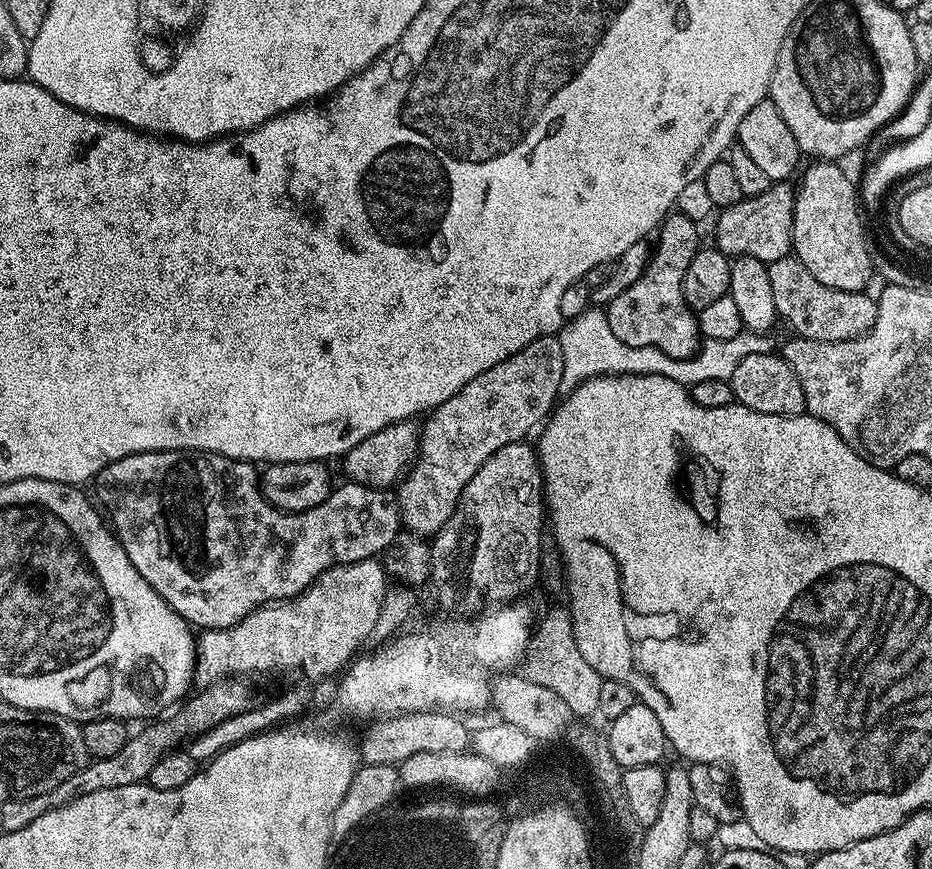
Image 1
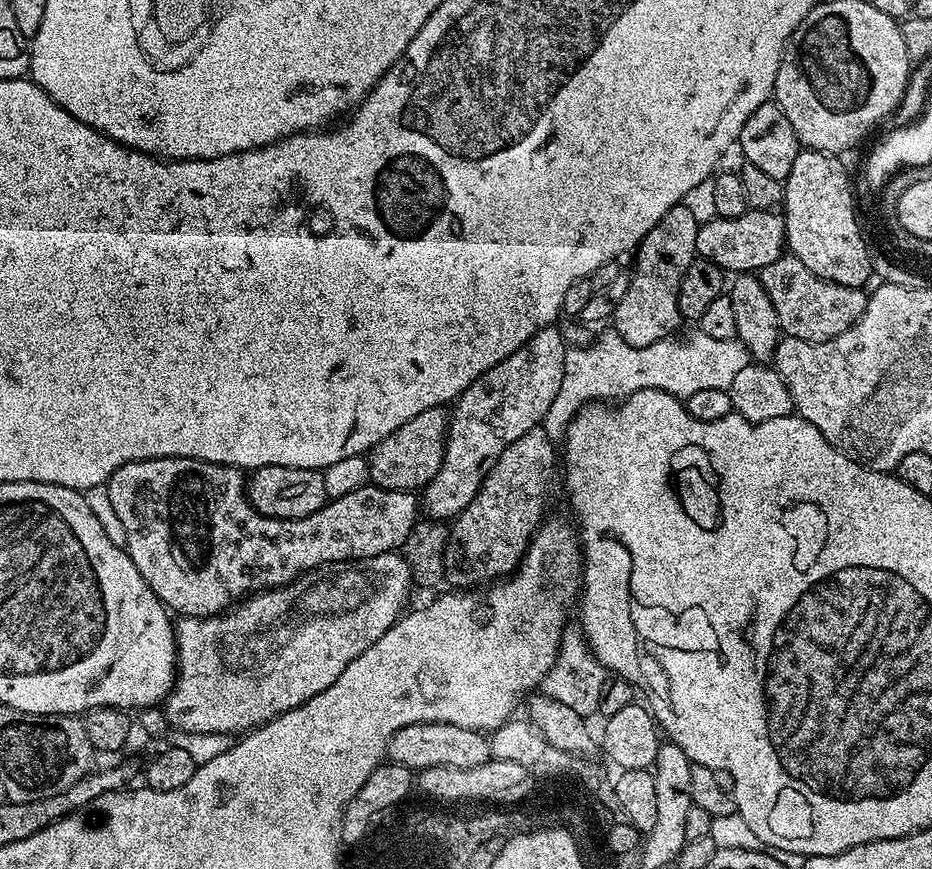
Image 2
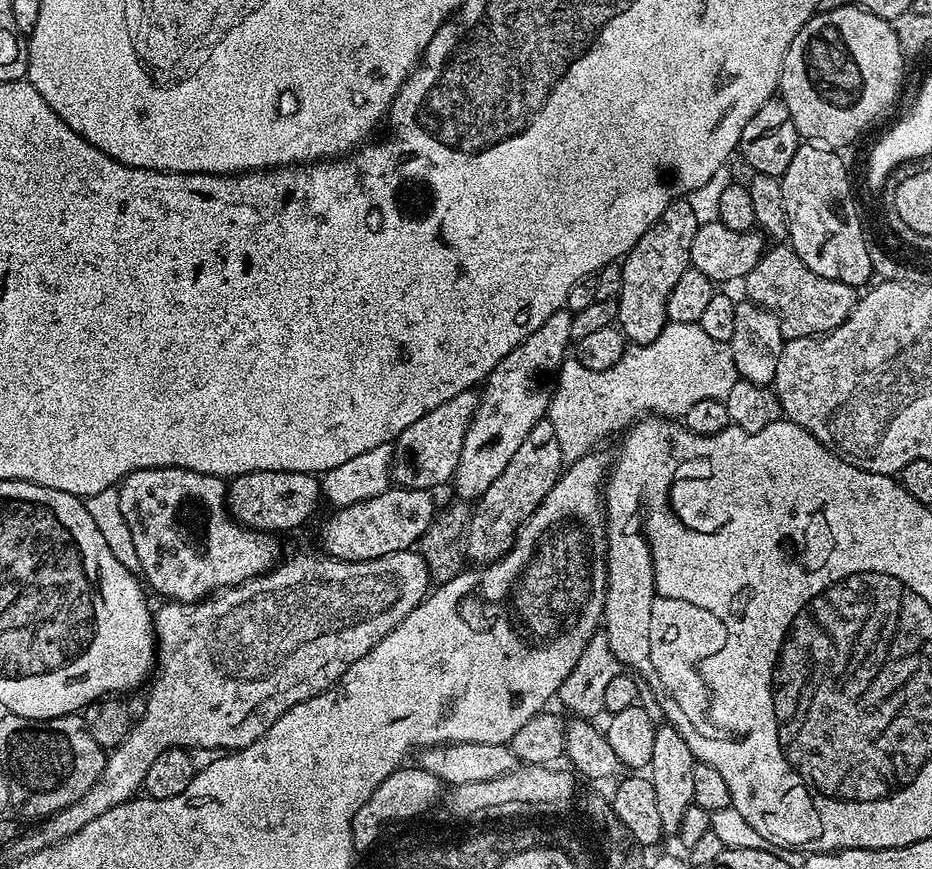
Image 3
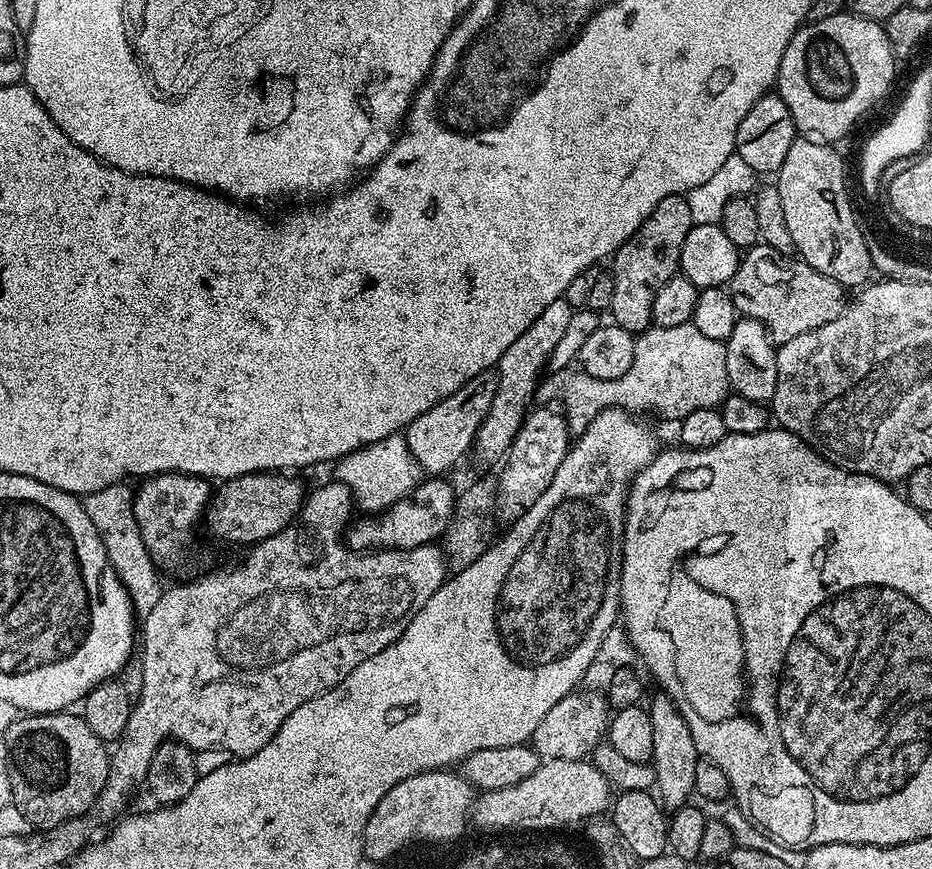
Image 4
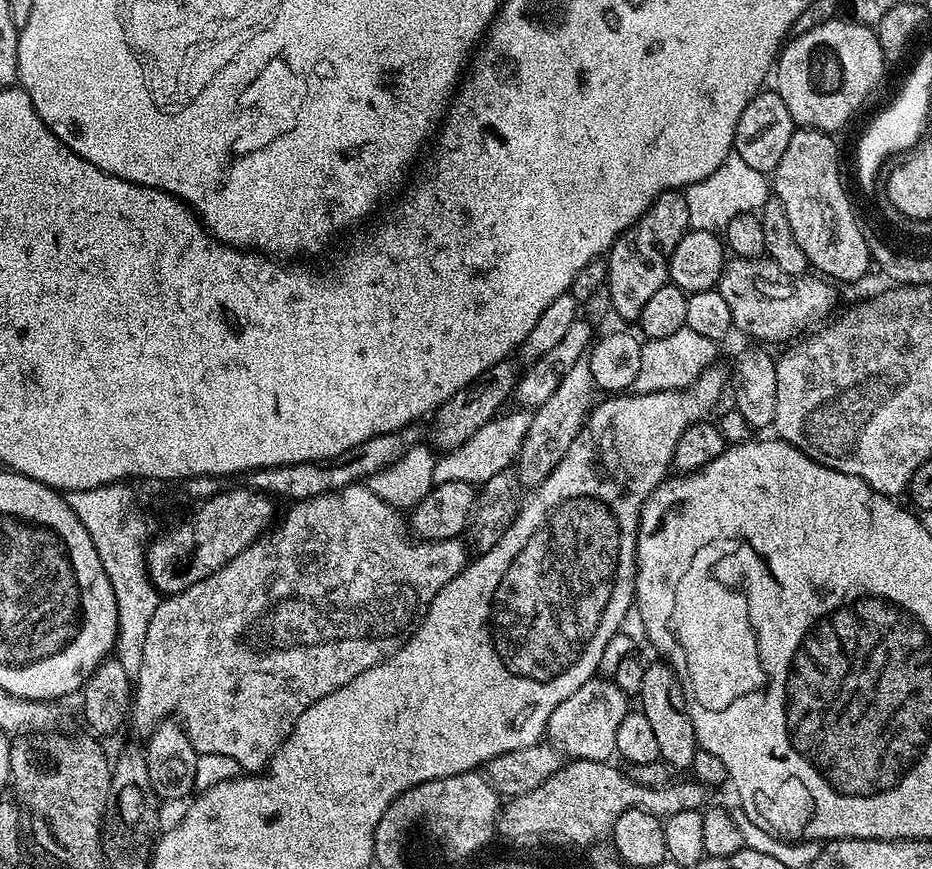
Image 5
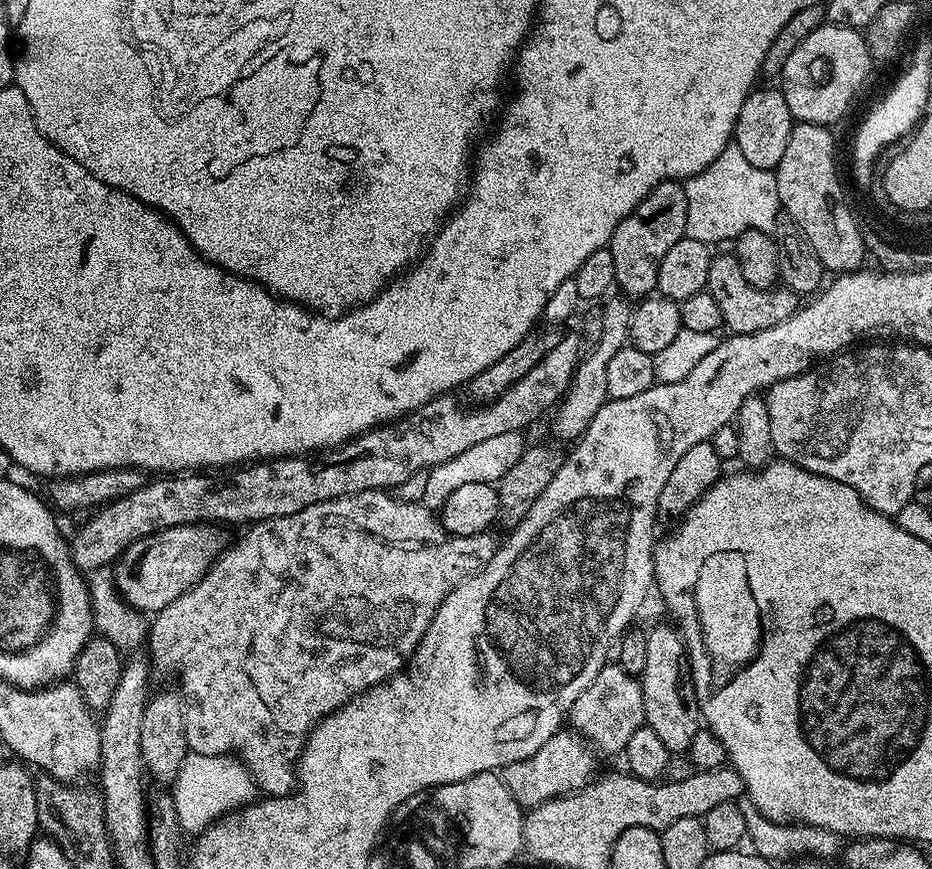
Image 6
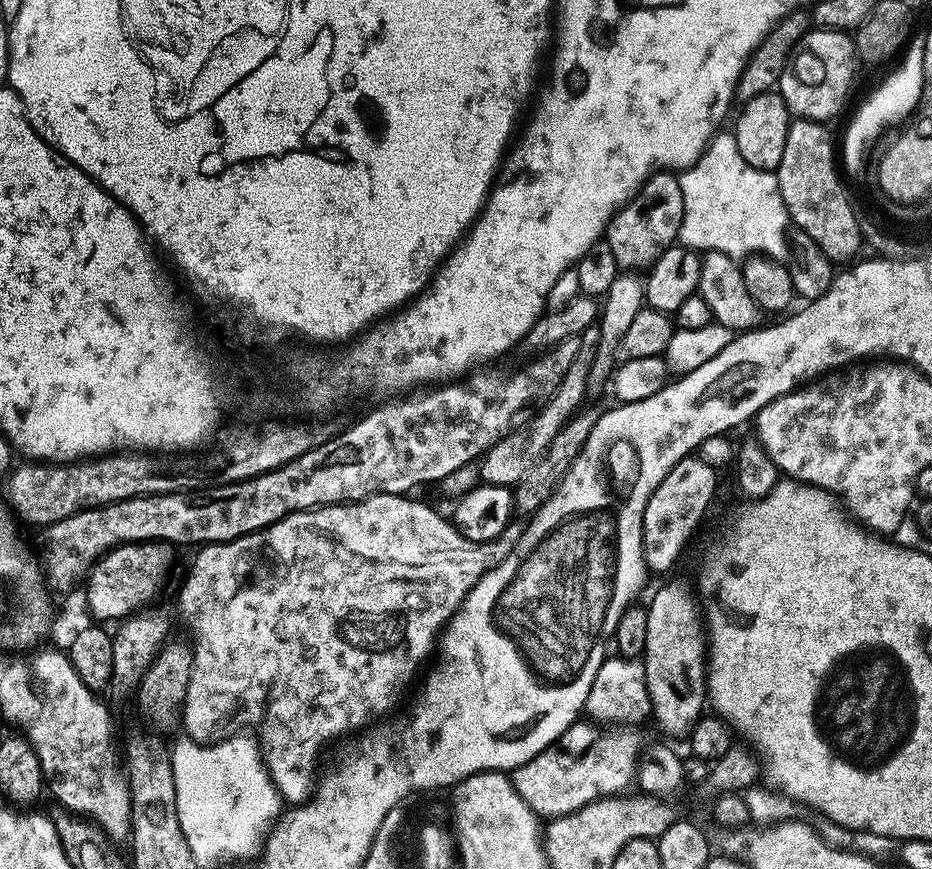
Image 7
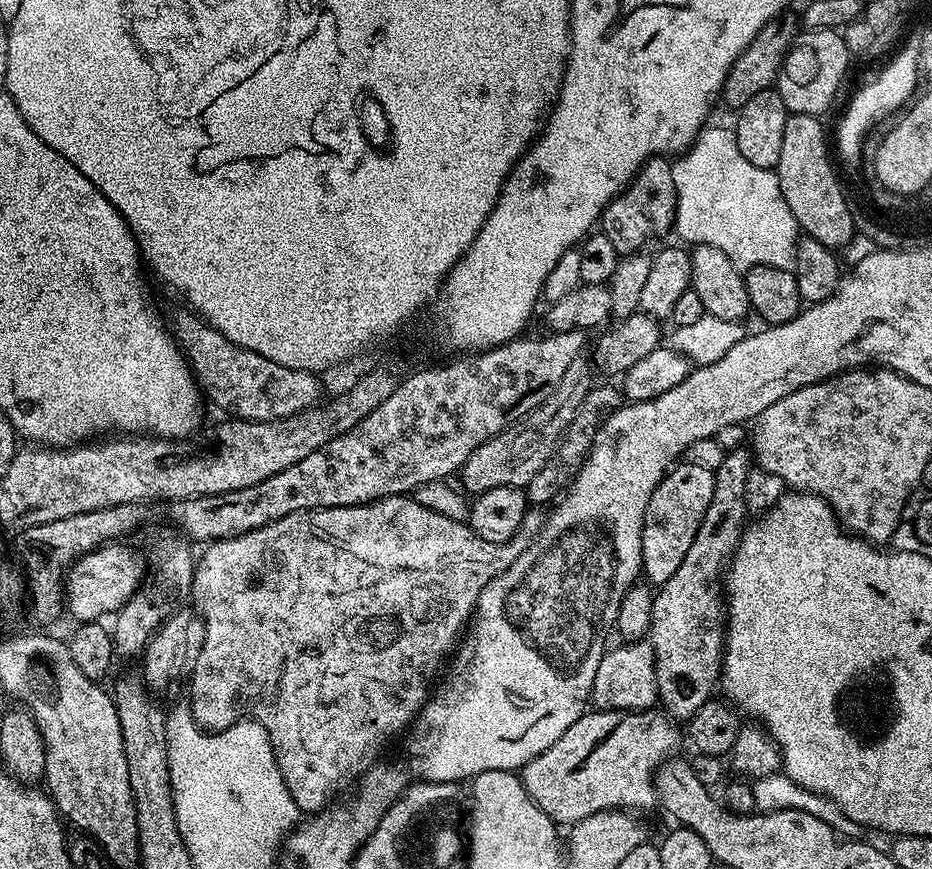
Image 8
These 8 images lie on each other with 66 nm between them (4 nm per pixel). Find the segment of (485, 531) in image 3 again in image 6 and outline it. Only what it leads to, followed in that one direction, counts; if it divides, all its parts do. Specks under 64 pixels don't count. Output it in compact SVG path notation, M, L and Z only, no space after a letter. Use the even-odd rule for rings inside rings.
M612 294L603 301L604 313L602 314L602 334L600 341L591 349L592 352L583 357L576 373L572 375L572 382L564 393L558 407L555 409L552 420L552 432L560 440L575 442L584 435L585 430L590 426L594 414L609 399L606 384L606 368L612 355L629 343L628 324L632 320L633 305L623 295Z

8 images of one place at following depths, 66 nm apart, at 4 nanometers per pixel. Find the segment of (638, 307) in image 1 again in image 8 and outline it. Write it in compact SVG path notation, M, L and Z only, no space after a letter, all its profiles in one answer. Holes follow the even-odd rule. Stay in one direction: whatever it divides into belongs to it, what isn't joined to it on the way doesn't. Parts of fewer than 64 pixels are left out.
M654 156L647 160L636 173L631 184L610 201L602 217L602 234L610 238L614 250L618 250L621 258L643 253L655 236L671 229L676 223L676 191L674 190L674 174L672 164L664 156Z

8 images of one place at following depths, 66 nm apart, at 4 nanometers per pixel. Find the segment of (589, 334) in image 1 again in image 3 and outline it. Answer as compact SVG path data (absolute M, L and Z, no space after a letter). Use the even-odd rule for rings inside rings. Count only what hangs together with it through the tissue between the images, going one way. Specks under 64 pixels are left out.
M668 322L661 327L654 342L629 347L609 369L587 369L578 359L565 359L550 392L546 422L554 426L554 438L558 438L558 450L564 455L565 461L581 460L593 451L596 439L606 432L619 433L629 422L645 414L655 414L661 418L683 418L694 402L723 400L730 394L737 379L734 358L728 344L718 342L718 338L710 338L710 334L706 334L699 324Z

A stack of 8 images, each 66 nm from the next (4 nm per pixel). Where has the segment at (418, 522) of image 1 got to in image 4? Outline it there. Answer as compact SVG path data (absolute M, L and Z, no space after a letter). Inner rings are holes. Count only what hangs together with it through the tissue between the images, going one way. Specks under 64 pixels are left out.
M563 298L550 302L550 306L546 306L546 310L538 314L538 318L534 318L530 330L526 330L526 334L522 334L522 338L518 338L518 342L514 342L514 346L510 346L506 354L502 354L498 365L494 402L490 406L490 414L486 414L476 435L475 455L478 454L486 460L499 461L511 449L514 438L524 425L524 417L530 411L532 395L540 384L540 375L546 372L548 359L554 354L554 346L558 346L566 326L570 326L573 311Z

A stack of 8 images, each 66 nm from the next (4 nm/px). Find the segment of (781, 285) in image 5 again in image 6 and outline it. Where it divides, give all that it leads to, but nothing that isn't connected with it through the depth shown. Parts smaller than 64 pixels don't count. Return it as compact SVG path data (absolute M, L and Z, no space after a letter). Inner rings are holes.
M713 255L710 262L707 292L712 295L714 302L722 309L724 328L729 333L761 332L772 328L778 322L794 315L798 309L798 297L795 292L780 286L775 290L765 290L750 286L740 269L740 263L731 255ZM777 291L777 292L776 292Z

